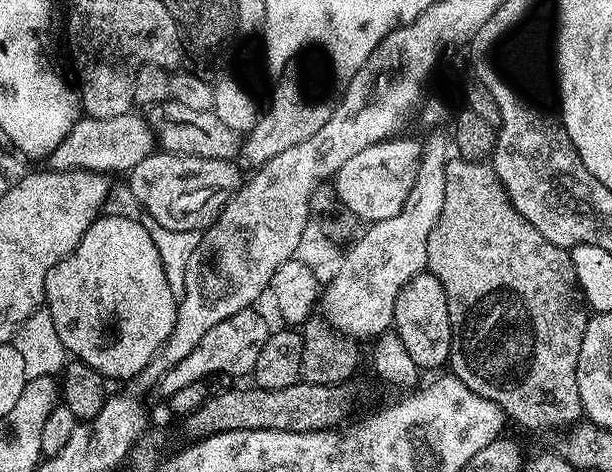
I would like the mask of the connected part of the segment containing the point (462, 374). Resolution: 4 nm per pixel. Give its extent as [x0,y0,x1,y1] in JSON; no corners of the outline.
[426,157,589,431]

